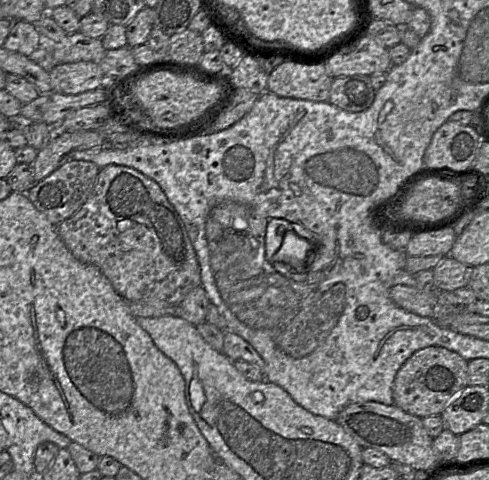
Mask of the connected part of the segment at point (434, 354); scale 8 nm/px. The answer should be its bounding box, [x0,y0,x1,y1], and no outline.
[392,346,468,418]

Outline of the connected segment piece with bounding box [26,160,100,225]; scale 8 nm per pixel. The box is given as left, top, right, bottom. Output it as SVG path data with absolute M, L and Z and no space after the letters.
M68 161L28 190L27 197L53 225L58 225L77 212L85 203L96 183L99 169L93 162Z

